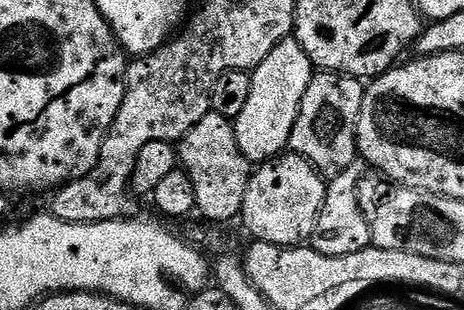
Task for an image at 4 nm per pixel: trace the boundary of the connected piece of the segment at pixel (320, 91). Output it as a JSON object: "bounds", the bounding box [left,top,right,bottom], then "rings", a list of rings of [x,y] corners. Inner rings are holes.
{"bounds":[291,71,365,173],"rings":[[[320,71],[313,74],[310,85],[302,97],[302,105],[298,113],[298,121],[292,130],[291,150],[297,155],[309,159],[313,167],[324,173],[339,173],[353,166],[357,162],[356,126],[364,100],[365,84],[361,80],[353,79],[350,75],[339,75],[336,71]]]}

